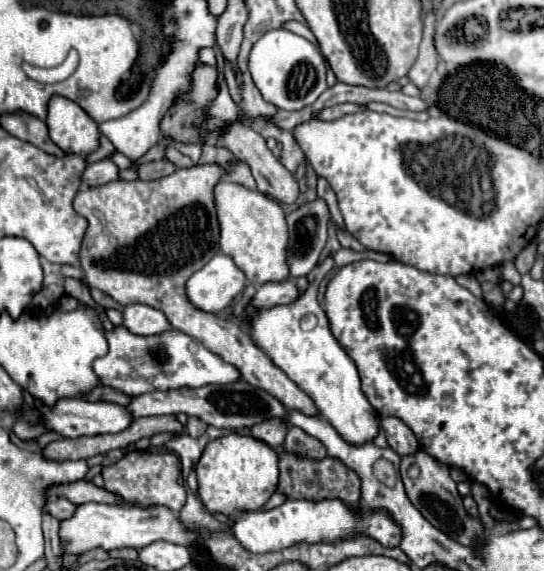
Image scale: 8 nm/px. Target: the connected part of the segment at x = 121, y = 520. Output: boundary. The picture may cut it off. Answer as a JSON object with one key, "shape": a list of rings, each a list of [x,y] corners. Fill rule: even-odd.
{"shape":[[[85,503],[75,509],[73,517],[59,521],[59,541],[67,555],[79,555],[97,547],[105,551],[121,549],[121,547],[141,549],[159,539],[179,543],[179,545],[189,545],[195,539],[195,535],[185,533],[183,525],[173,515],[173,511],[169,511],[167,507],[155,507],[155,505],[153,507],[135,507],[135,505],[113,507],[113,505],[101,505],[101,503]]]}

